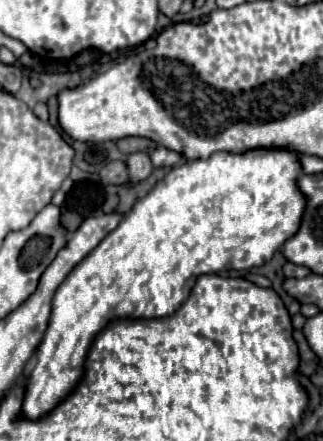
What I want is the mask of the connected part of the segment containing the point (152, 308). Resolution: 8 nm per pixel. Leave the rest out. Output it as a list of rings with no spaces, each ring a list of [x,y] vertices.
[[[249,149],[245,153],[217,153],[209,159],[187,161],[163,177],[121,223],[67,275],[53,297],[53,313],[45,341],[37,347],[37,365],[27,375],[23,415],[39,419],[63,401],[83,377],[83,363],[91,341],[113,319],[153,319],[175,313],[189,297],[191,283],[205,273],[251,269],[271,261],[273,253],[297,233],[305,211],[305,195],[297,187],[301,161],[289,149]]]

